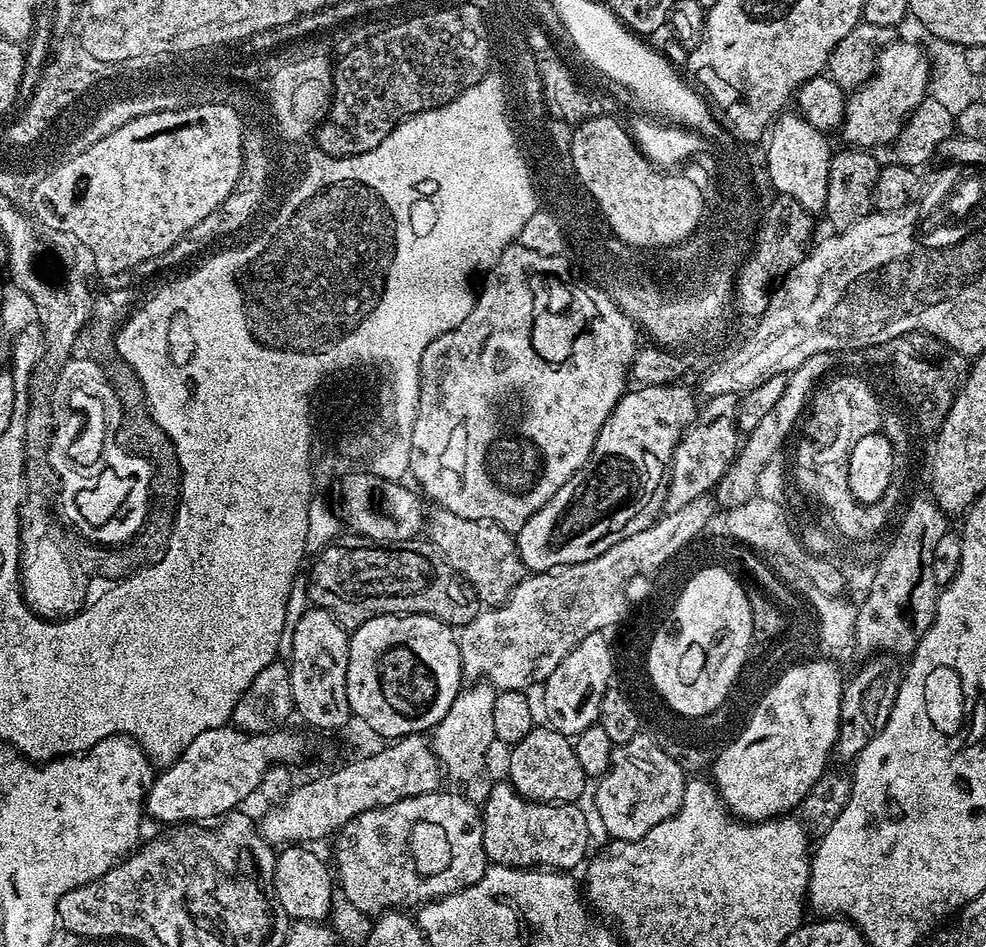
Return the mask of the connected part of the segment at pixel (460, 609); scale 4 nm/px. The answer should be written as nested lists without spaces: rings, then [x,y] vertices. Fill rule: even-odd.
[[[348,534],[344,544],[333,542],[327,548],[322,549],[315,557],[316,562],[312,566],[312,573],[306,576],[308,582],[308,599],[317,608],[324,608],[330,615],[339,622],[345,630],[355,630],[359,624],[364,624],[370,618],[375,616],[395,616],[400,614],[419,614],[421,616],[433,616],[438,618],[443,624],[449,626],[463,626],[469,624],[474,619],[478,611],[478,601],[472,594],[472,589],[467,587],[465,581],[461,580],[452,568],[442,557],[440,551],[431,544],[427,539],[417,538],[414,540],[403,540],[393,544],[380,544],[376,540],[365,540],[364,537],[355,534]]]

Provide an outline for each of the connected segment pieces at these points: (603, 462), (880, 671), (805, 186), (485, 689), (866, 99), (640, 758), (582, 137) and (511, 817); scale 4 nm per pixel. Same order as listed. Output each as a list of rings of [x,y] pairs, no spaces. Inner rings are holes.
[[[677,382],[649,388],[636,386],[625,391],[610,418],[606,418],[590,458],[560,487],[550,502],[546,502],[546,506],[542,506],[542,510],[534,513],[515,533],[516,549],[529,573],[547,572],[549,568],[598,558],[598,554],[609,550],[610,546],[655,523],[668,496],[668,469],[672,455],[685,430],[696,421],[698,411],[698,400],[682,385]]]
[[[876,654],[853,674],[845,683],[842,702],[840,703],[840,725],[838,738],[834,749],[834,756],[842,763],[851,765],[857,756],[866,750],[866,746],[888,720],[889,712],[894,710],[900,681],[902,679],[902,664],[897,657],[891,654]]]
[[[785,110],[775,117],[766,136],[768,153],[767,183],[772,183],[779,195],[794,198],[798,206],[813,214],[823,213],[826,206],[826,182],[830,174],[830,162],[834,151],[828,145],[829,137],[814,130],[799,114]]]
[[[477,681],[468,687],[456,695],[445,718],[433,728],[430,736],[432,750],[443,773],[458,782],[468,782],[481,772],[486,762],[485,754],[496,742],[494,702],[497,689],[487,681]]]
[[[897,39],[881,47],[872,75],[847,97],[843,143],[865,150],[876,150],[879,144],[891,145],[908,116],[929,95],[929,73],[930,57],[919,43]]]
[[[641,734],[630,738],[630,742],[613,747],[612,761],[605,770],[603,776],[595,781],[596,784],[596,812],[600,815],[600,824],[609,833],[607,834],[614,840],[637,840],[658,822],[666,822],[682,806],[684,797],[684,785],[686,783],[685,770],[682,764],[672,758],[656,744],[651,736]]]
[[[601,114],[583,120],[571,129],[571,134],[575,139],[575,157],[581,176],[587,184],[592,184],[592,192],[600,192],[602,200],[608,200],[608,216],[616,216],[616,224],[624,222],[624,240],[660,242],[663,246],[670,246],[680,237],[699,228],[702,208],[697,204],[697,187],[649,161],[630,138],[629,129],[608,115]]]
[[[511,783],[496,784],[482,803],[484,853],[492,864],[507,868],[576,870],[588,852],[588,816],[576,802],[541,804],[517,794]]]

